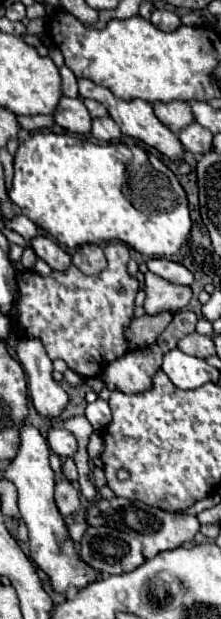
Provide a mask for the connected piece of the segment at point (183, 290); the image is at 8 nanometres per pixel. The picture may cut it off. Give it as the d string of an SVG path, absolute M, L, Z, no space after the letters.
M146 272L144 278L144 312L148 316L160 314L162 310L168 312L180 312L188 306L192 298L192 290L188 286L172 286L170 282L164 282L162 278L156 278L156 274Z

